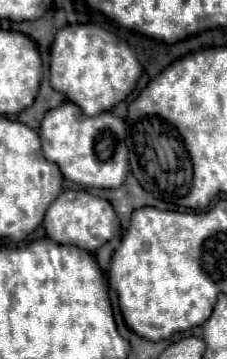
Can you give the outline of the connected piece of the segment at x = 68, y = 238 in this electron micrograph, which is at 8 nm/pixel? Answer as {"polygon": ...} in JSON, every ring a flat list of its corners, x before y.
{"polygon":[[65,190,49,206,43,220,43,227,47,236,57,244,73,244,87,252,95,252,117,234,119,220,113,206,107,200,93,196,85,190]]}

